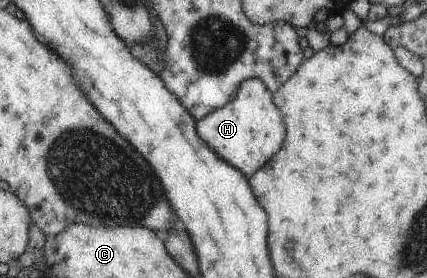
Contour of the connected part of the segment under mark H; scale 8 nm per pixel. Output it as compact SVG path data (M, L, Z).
M259 78L242 81L224 106L197 122L198 134L210 150L247 177L266 164L280 148L284 130L284 119L273 102L273 93Z

